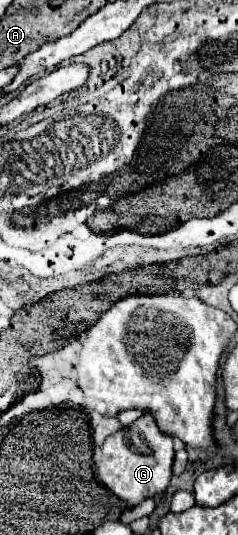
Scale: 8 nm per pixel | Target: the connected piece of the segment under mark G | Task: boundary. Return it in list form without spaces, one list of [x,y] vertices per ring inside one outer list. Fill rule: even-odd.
[[[144,413],[130,427],[112,433],[104,441],[98,463],[98,481],[106,485],[122,501],[138,505],[146,497],[156,497],[168,487],[172,477],[172,461],[174,461],[172,437],[158,429],[156,419],[150,413]]]

